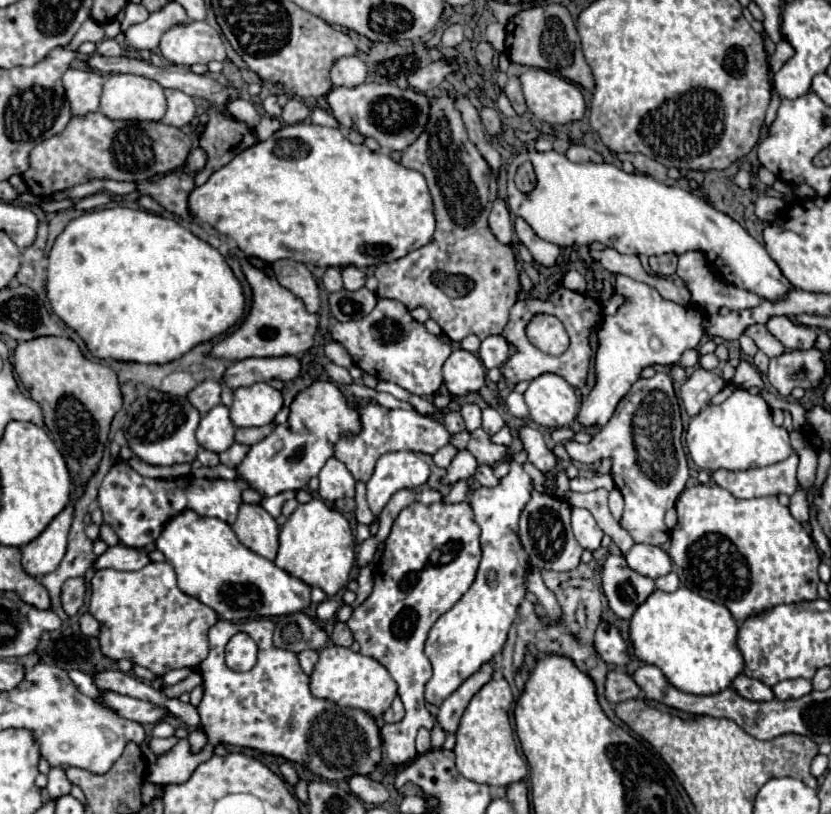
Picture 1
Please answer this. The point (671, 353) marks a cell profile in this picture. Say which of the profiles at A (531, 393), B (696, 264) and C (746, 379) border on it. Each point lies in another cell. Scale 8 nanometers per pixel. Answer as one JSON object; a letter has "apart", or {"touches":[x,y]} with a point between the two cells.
{"A":{"touches":[578,409]},"B":{"touches":[696,308]},"C":"apart"}

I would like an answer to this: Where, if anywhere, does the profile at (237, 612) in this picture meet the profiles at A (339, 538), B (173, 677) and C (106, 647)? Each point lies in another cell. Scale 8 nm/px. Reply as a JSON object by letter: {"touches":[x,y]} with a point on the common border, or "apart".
{"A":{"touches":[291,574]},"B":"apart","C":{"touches":[189,594]}}

